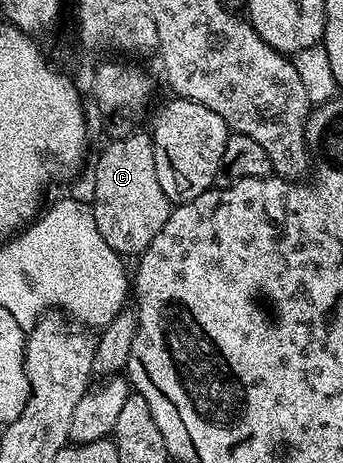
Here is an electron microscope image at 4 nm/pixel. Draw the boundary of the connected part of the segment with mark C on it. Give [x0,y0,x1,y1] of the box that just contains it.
[92,131,172,258]

